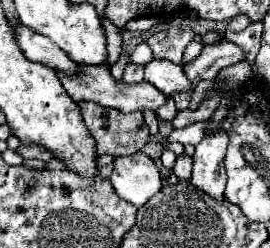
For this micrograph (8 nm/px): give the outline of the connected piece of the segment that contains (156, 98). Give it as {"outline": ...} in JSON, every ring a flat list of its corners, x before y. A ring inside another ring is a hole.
{"outline":[[82,65,82,77,78,77,78,81,66,81,66,77,62,77,62,85,64,89,70,93,70,97,74,97,74,101,96,101,100,105,106,107,114,107,118,111,130,113,130,111,156,111,158,107,162,107,168,97,154,89,154,85,150,85,148,81,136,83,136,85,128,85,128,83,116,83,108,71,108,67,86,67]]}

